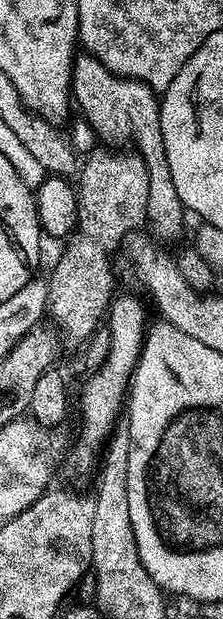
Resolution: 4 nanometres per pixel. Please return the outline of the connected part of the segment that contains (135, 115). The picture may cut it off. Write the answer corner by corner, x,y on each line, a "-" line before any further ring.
79,52
76,53
75,61
71,63
71,97
77,110
79,106
82,120
92,126
95,130
95,137
100,143
130,144
135,153
141,156
141,160
145,160
145,168
149,172
147,222
150,233
159,240
177,237
183,230
185,207
177,196
177,188
173,188
173,175
169,172
169,160
165,156
165,136
161,136
160,99
157,97
156,91
149,89
146,82
117,76
91,54

